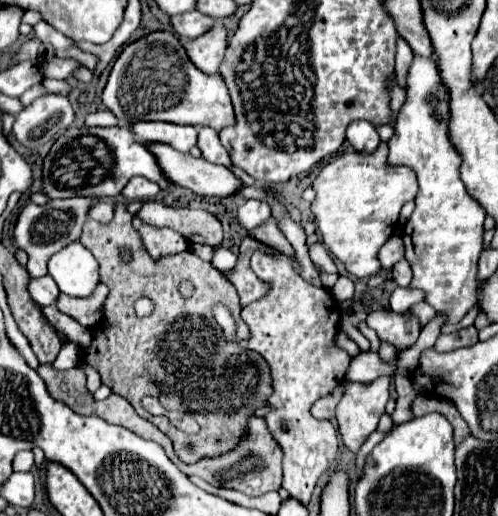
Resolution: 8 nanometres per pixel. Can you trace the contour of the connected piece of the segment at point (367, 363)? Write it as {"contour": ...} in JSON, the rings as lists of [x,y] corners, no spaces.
{"contour":[[[397,349],[397,357],[387,363],[379,357],[377,351],[361,351],[357,357],[351,359],[351,365],[349,365],[345,379],[356,382],[370,382],[381,377],[381,375],[393,377],[397,373],[399,355],[401,355],[401,351]]]}

